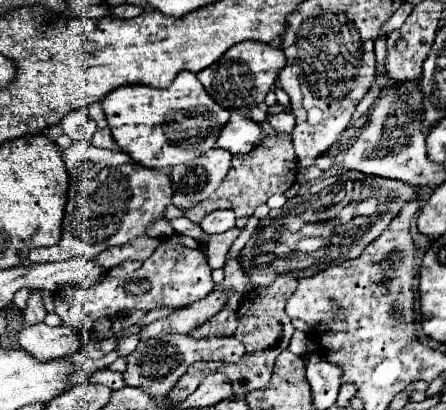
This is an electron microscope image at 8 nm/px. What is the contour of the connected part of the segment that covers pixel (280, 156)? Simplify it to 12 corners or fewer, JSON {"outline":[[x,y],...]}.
{"outline":[[290,134],[266,136],[232,158],[220,188],[186,210],[200,222],[230,208],[246,226],[254,208],[296,178]]}

